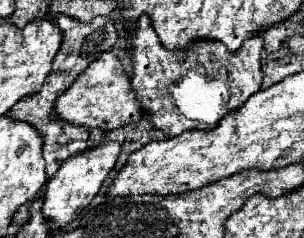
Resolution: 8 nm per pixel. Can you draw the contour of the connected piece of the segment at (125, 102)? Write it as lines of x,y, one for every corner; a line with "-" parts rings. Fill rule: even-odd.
112,51
102,53
76,77
76,81
56,99
54,109
60,115
60,119
72,125
82,125
88,129
98,127
102,131
112,131
122,125
140,121
142,115
140,101
130,89
130,81
122,69
122,63
116,59

